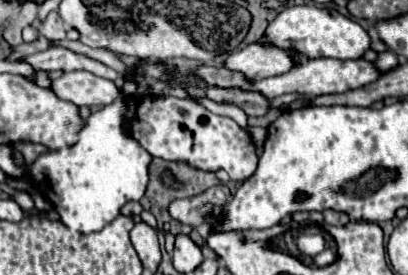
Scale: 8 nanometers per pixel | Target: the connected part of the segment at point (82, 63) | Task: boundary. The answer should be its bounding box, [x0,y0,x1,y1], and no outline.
[19,47,117,81]

